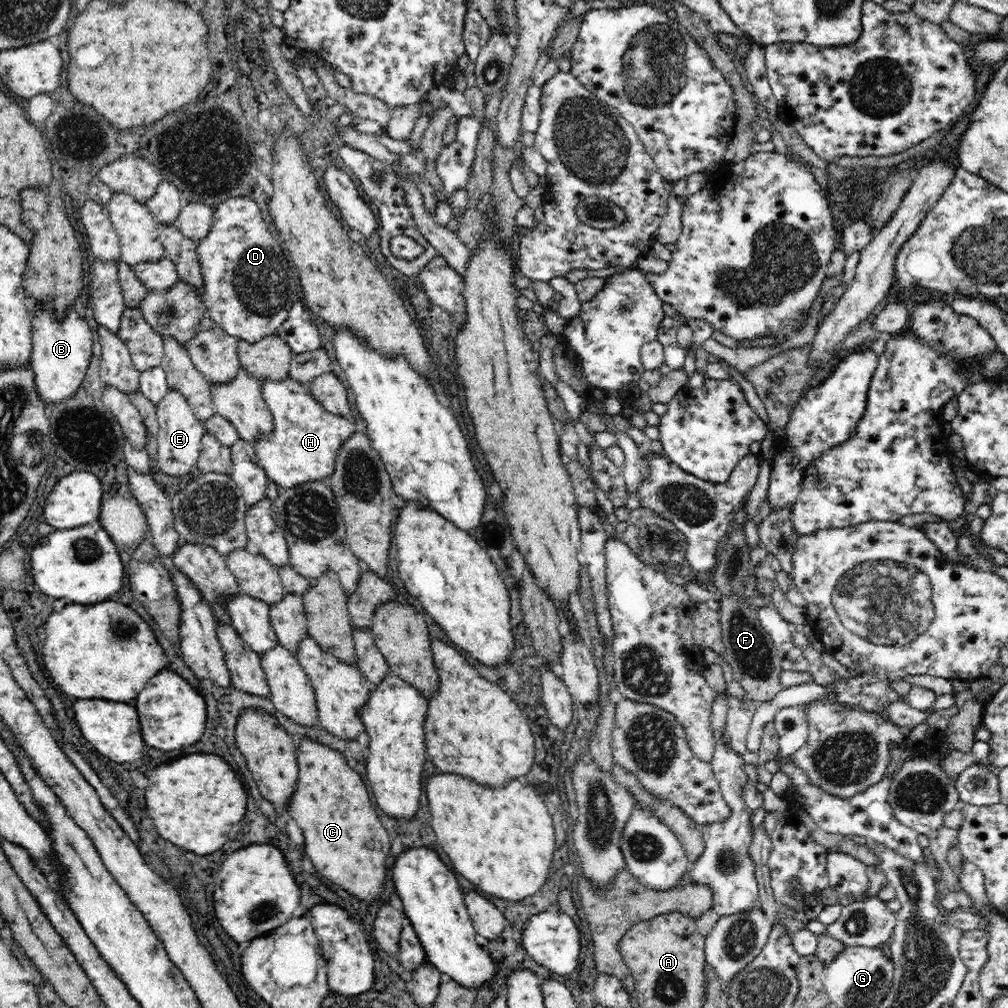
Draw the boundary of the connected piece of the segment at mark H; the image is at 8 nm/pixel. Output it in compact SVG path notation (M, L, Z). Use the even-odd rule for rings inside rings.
M290 375L279 381L266 379L261 385L262 396L275 427L269 435L257 436L253 447L267 478L273 480L281 490L314 481L327 482L334 472L337 450L356 432L355 423L326 411L312 396L310 387L294 381Z

